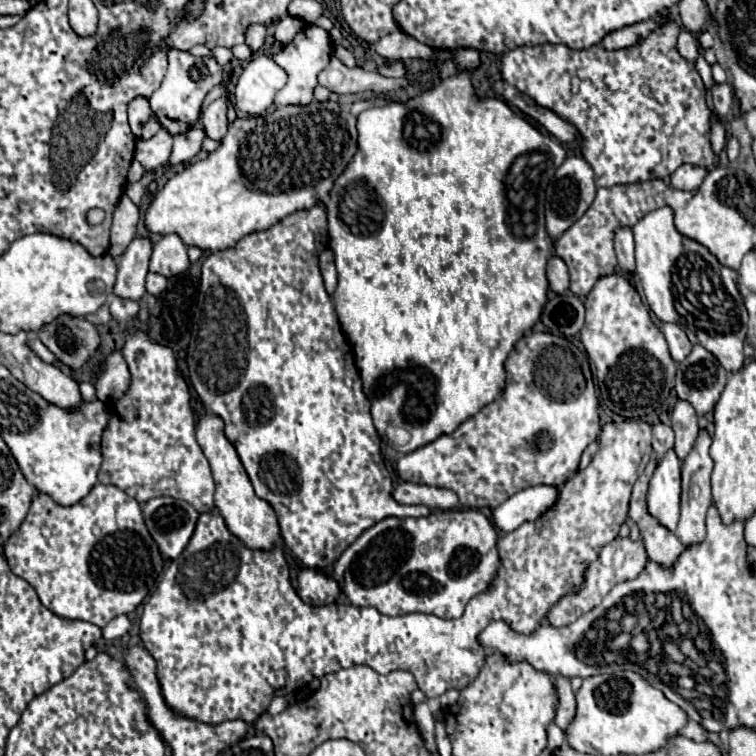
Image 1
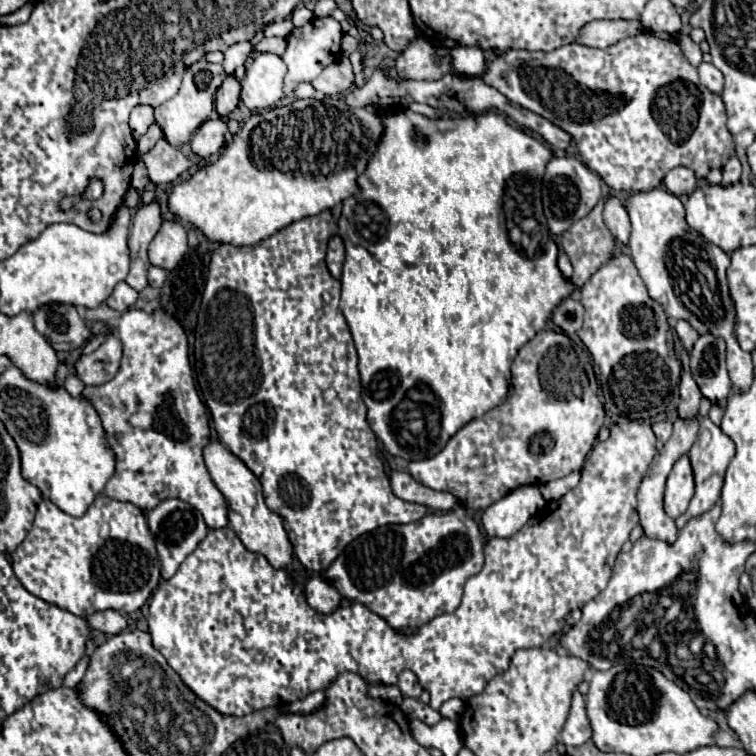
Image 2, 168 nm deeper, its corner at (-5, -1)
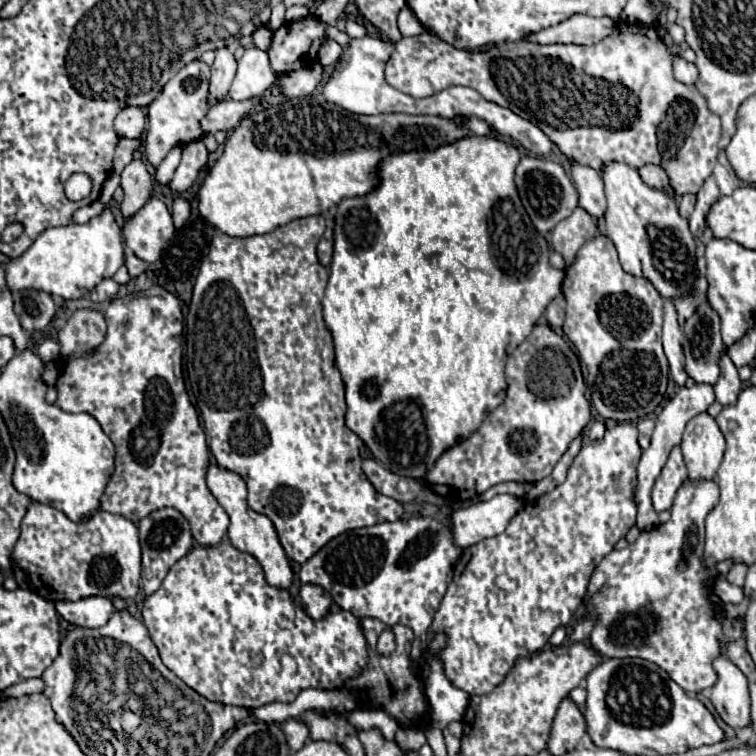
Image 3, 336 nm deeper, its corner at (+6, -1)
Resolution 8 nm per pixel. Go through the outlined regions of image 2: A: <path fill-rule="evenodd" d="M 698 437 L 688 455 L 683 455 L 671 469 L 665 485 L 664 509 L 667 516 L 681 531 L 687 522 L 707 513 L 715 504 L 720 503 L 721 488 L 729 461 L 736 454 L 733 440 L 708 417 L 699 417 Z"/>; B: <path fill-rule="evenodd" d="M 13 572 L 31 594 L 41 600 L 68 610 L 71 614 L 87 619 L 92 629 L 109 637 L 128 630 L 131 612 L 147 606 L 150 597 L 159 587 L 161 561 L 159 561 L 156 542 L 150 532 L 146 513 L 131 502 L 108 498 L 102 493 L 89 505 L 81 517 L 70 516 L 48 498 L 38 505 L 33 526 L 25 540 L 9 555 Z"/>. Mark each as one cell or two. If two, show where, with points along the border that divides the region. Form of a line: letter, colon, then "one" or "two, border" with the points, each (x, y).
A: two, border (688, 455), (694, 491), (686, 509), (674, 521)
B: two, border (129, 616), (115, 609), (107, 609), (102, 612), (93, 613), (85, 618)

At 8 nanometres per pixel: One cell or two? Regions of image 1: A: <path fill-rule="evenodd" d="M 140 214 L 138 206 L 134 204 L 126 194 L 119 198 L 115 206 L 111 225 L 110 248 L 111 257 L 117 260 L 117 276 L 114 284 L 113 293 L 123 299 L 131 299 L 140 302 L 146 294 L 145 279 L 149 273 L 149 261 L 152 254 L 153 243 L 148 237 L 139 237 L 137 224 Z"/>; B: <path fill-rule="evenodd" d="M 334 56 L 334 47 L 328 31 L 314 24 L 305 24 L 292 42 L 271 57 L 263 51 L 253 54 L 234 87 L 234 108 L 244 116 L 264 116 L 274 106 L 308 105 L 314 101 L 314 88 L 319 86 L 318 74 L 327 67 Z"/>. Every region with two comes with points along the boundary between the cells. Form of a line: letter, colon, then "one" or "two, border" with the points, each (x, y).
A: two, border (136, 235), (125, 247), (116, 259)
B: two, border (270, 58), (286, 74), (285, 82), (274, 95), (274, 105)

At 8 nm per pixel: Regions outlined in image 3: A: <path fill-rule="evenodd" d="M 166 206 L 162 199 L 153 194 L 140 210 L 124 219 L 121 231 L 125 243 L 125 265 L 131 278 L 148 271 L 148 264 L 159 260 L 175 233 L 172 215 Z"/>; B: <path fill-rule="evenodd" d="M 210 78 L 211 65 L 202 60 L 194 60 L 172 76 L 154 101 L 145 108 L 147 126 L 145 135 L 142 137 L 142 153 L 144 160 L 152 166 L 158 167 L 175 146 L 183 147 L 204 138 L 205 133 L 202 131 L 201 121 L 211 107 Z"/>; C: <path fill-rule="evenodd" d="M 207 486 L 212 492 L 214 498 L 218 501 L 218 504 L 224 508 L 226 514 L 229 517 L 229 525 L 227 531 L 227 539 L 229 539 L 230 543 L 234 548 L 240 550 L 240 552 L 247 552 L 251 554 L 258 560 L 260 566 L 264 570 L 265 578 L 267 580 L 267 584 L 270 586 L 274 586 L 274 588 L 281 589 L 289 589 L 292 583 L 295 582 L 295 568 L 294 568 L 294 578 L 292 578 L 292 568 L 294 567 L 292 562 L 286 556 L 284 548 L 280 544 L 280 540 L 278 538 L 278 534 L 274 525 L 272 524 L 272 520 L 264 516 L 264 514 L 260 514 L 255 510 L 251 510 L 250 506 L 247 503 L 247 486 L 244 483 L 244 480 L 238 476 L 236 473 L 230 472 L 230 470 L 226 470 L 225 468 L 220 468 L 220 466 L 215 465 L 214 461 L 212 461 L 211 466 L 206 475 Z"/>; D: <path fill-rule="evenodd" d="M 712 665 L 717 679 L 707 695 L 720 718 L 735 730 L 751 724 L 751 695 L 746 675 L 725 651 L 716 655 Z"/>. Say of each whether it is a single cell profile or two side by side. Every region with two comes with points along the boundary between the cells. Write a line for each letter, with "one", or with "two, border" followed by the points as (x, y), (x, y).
A: two, border (125, 247), (136, 256), (147, 264)
B: one
C: one
D: one

